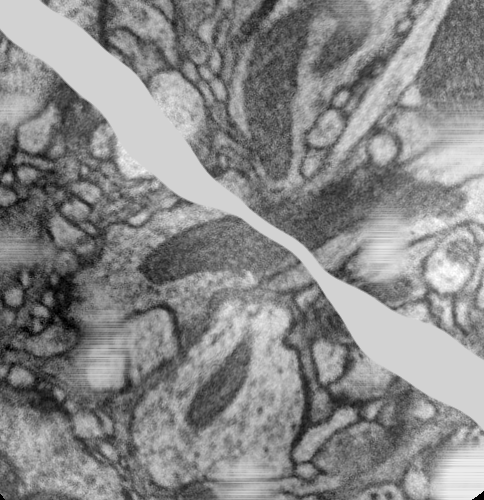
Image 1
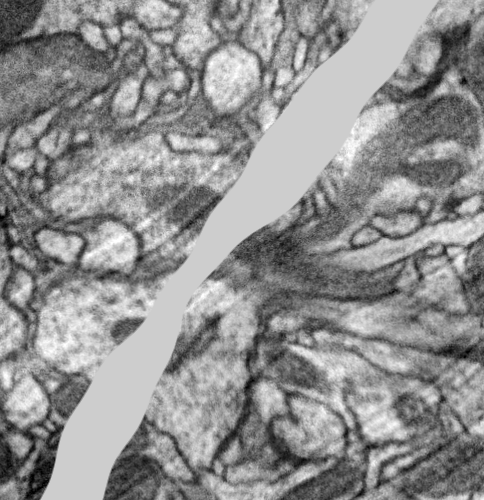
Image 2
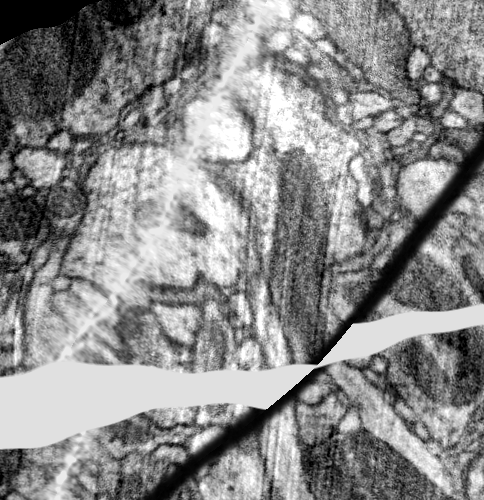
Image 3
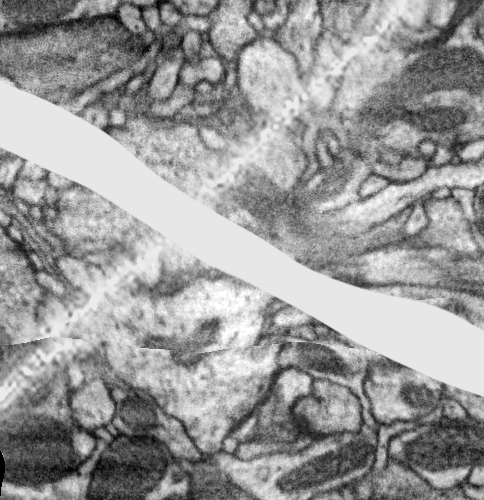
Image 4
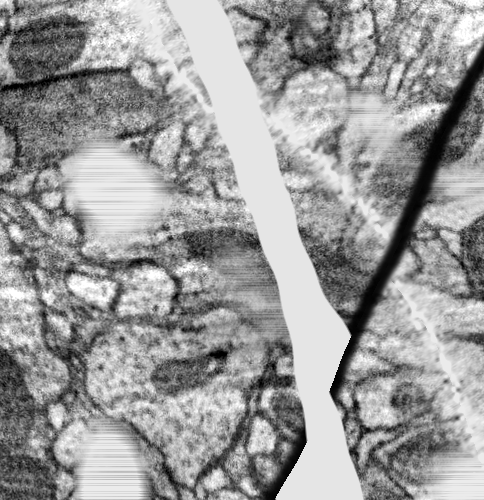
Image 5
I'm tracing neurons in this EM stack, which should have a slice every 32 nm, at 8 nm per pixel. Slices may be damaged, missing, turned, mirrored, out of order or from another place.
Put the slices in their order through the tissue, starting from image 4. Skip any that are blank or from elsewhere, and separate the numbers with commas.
4, 2, 5, 3, 1

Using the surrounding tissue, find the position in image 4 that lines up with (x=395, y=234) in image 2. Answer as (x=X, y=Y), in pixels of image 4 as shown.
(x=401, y=180)

